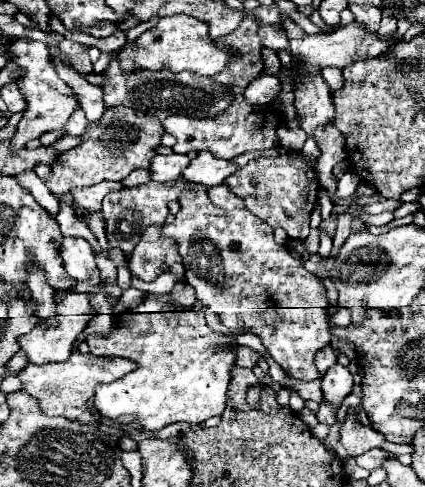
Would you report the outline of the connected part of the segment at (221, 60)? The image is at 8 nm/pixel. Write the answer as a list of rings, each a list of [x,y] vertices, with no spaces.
[[[168,16],[158,22],[158,26],[146,30],[136,42],[128,42],[118,52],[118,64],[122,72],[138,72],[138,70],[170,70],[170,72],[194,72],[198,76],[214,76],[218,74],[228,62],[232,54],[222,50],[214,44],[208,36],[208,26],[202,20],[194,20],[192,16]]]

